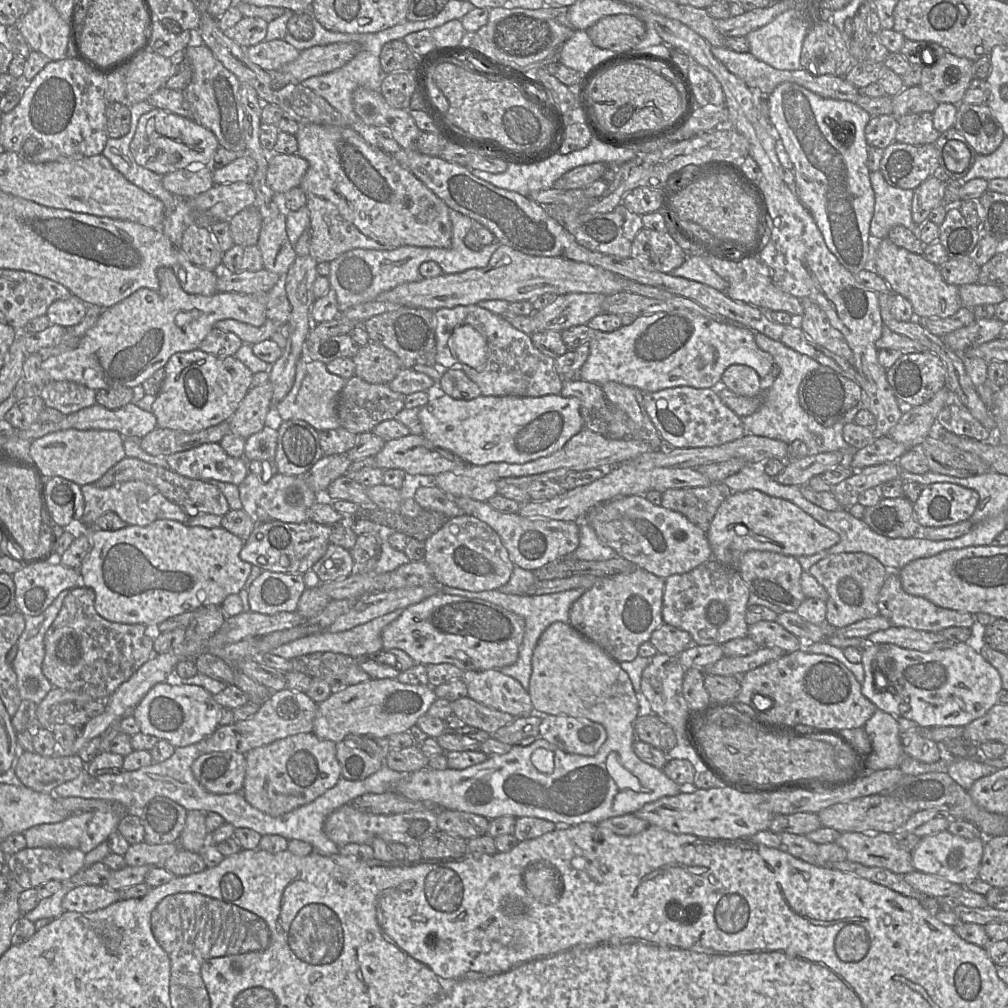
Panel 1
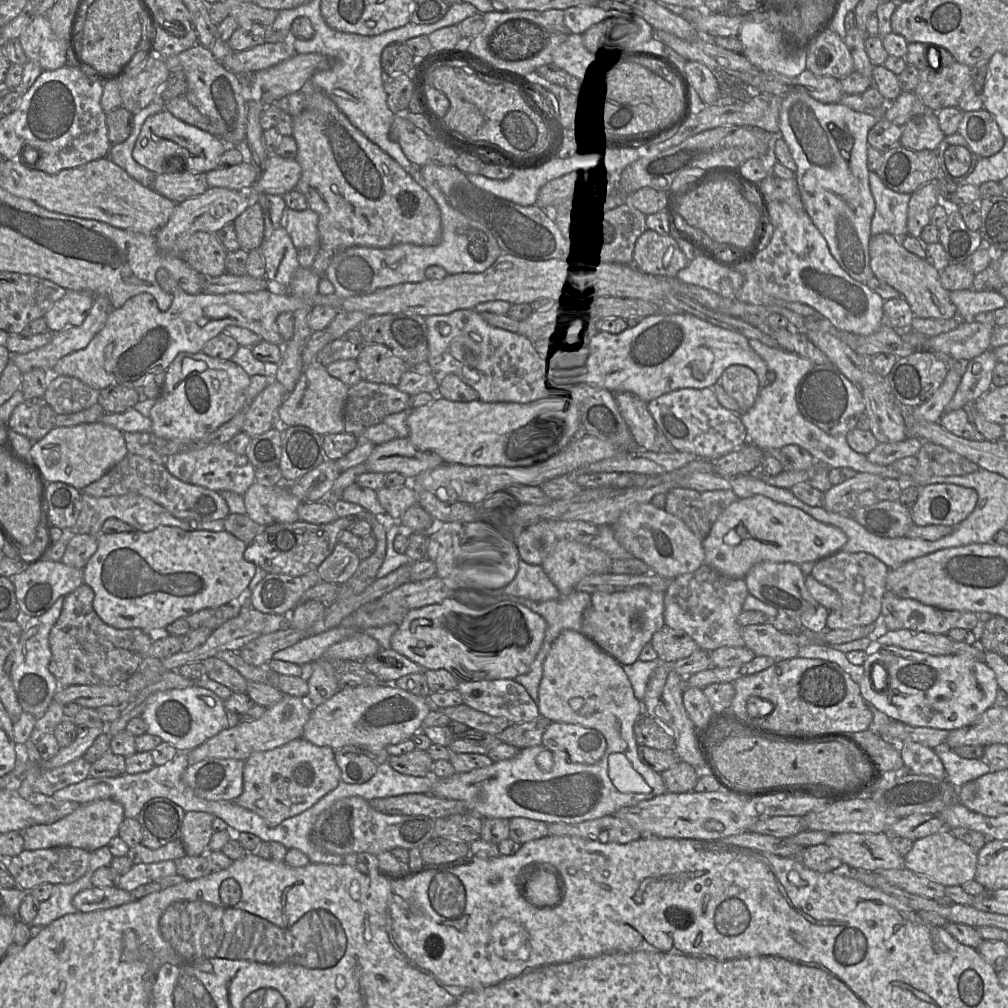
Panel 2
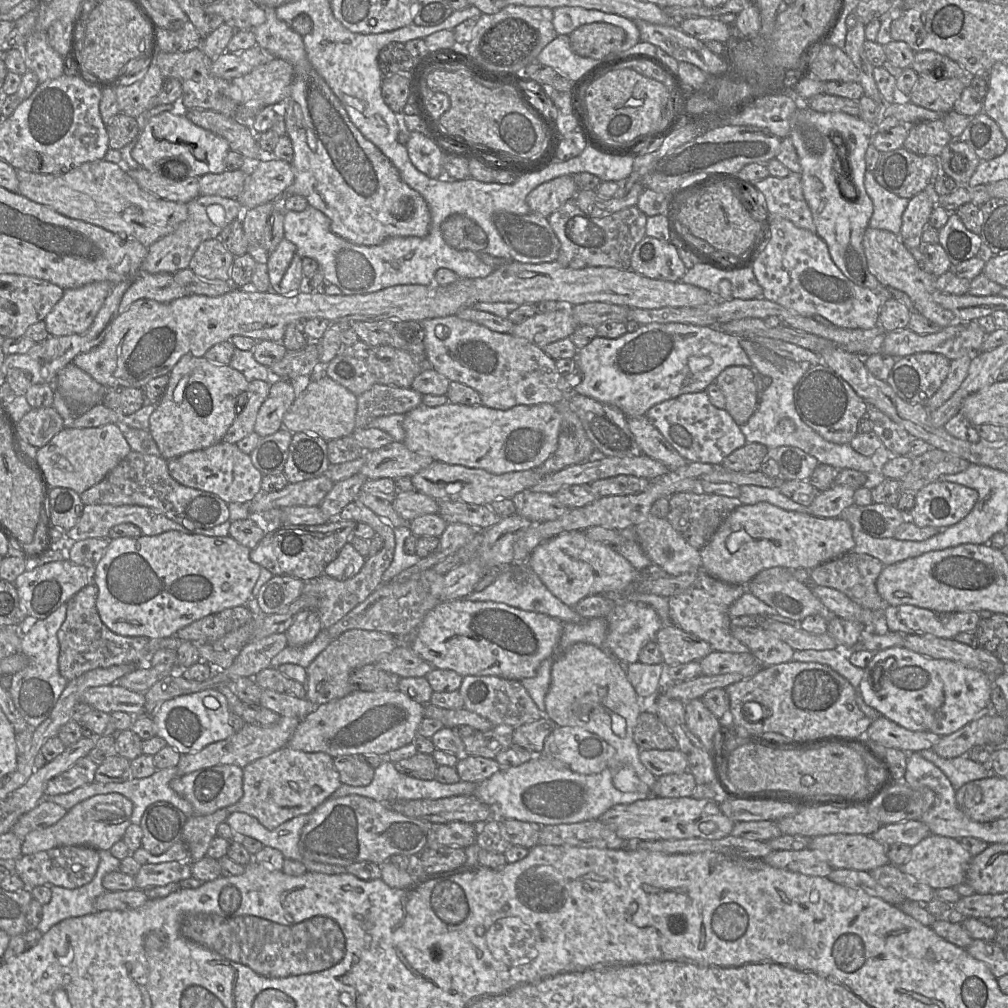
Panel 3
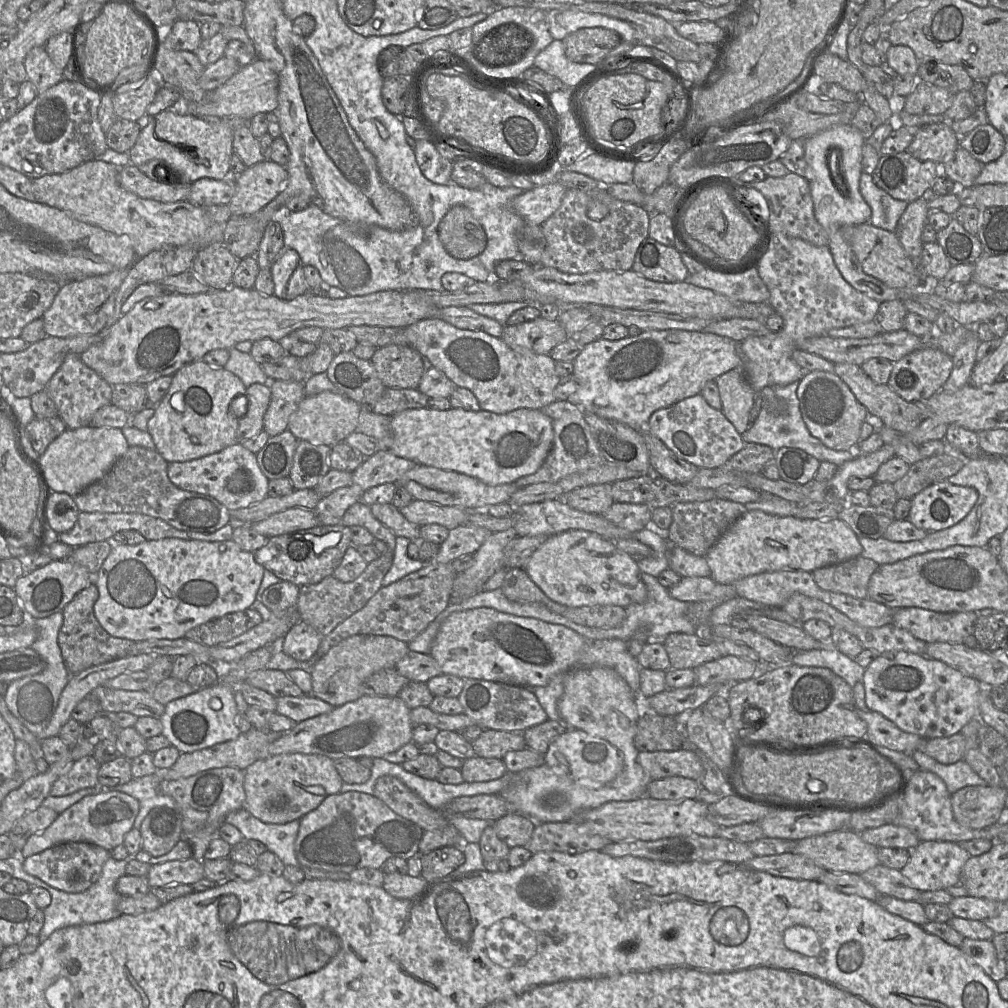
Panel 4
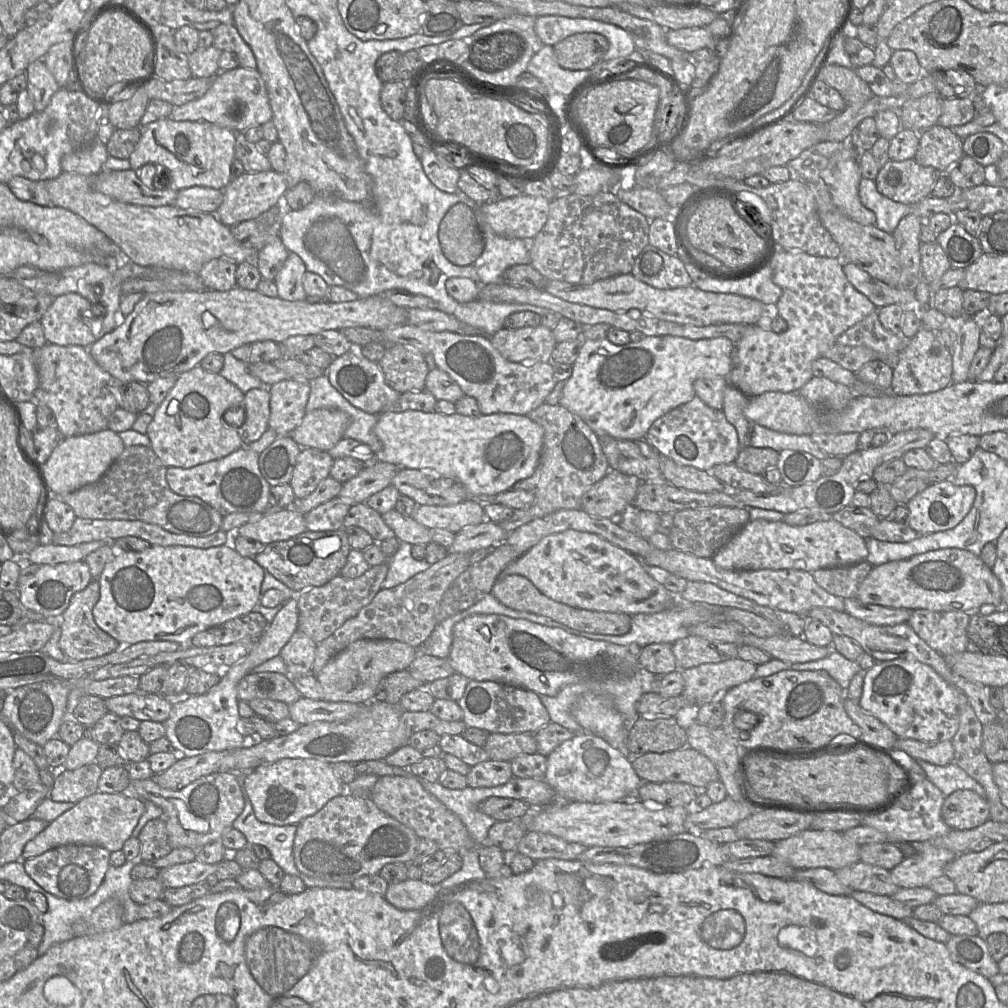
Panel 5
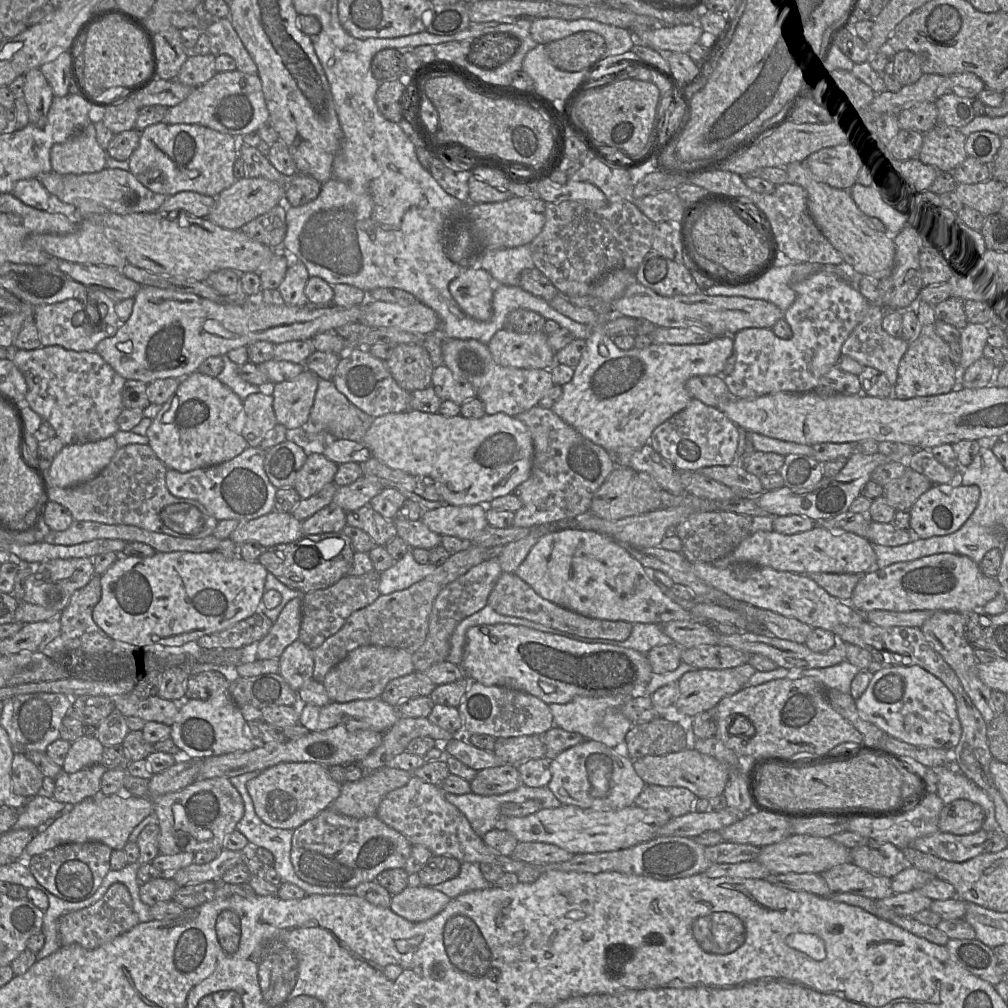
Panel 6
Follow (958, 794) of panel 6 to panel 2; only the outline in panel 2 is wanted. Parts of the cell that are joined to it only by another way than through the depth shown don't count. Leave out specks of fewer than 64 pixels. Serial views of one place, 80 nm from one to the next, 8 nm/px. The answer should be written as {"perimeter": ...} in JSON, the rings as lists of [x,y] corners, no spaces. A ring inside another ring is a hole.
{"perimeter":[[[945,743],[934,748],[946,771],[947,780],[957,789],[969,781],[991,772],[984,759],[965,759],[958,756]]]}

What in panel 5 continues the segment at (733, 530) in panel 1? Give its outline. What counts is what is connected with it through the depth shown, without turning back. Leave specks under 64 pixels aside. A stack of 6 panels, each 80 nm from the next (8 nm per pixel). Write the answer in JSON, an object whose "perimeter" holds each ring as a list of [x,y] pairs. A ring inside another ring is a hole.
{"perimeter":[[[825,519],[804,526],[791,526],[783,521],[750,520],[713,557],[714,564],[725,570],[800,570],[812,573],[819,569],[851,566],[866,561],[865,539],[834,519]]]}

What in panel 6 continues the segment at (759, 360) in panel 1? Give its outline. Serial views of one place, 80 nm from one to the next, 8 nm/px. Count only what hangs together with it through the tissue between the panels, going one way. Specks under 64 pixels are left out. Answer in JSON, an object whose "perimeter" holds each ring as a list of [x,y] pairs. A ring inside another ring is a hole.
{"perimeter":[[[615,269],[606,273],[590,288],[588,295],[597,299],[593,310],[598,313],[598,324],[591,327],[582,358],[574,368],[574,376],[570,382],[562,386],[562,395],[552,407],[553,412],[564,422],[611,455],[616,452],[632,452],[648,444],[654,429],[686,408],[693,399],[685,387],[687,380],[693,376],[722,375],[726,361],[734,351],[732,335],[719,336],[704,344],[652,343],[643,349],[618,348],[605,333],[605,324],[616,317],[624,316],[613,312],[612,302],[620,298],[625,289],[635,282],[637,279],[634,270]]]}

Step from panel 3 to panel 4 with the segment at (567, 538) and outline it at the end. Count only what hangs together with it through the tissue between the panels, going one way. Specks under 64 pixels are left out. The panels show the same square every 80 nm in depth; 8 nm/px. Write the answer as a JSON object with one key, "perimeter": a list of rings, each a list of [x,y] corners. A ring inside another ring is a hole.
{"perimeter":[[[585,530],[552,535],[523,566],[531,580],[551,600],[569,606],[617,605],[626,608],[647,597],[637,561],[615,547],[612,541]]]}

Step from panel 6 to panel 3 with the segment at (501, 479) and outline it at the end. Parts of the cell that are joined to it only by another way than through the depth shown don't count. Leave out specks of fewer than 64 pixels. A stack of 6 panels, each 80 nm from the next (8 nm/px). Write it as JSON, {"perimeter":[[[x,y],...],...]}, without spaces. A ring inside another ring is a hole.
{"perimeter":[[[448,402],[436,407],[422,404],[405,414],[403,443],[409,450],[426,454],[437,462],[480,468],[492,474],[504,474],[541,467],[557,449],[561,422],[561,414],[549,403],[517,405],[508,410],[497,410],[482,404],[468,406]]]}

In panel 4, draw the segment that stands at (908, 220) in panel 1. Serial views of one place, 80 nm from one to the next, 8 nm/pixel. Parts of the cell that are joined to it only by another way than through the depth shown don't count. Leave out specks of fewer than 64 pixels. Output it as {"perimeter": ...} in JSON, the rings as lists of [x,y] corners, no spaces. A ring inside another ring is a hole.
{"perimeter":[[[864,172],[860,178],[860,192],[872,210],[869,222],[878,228],[895,232],[898,221],[909,202],[890,196],[875,184],[871,174]]]}

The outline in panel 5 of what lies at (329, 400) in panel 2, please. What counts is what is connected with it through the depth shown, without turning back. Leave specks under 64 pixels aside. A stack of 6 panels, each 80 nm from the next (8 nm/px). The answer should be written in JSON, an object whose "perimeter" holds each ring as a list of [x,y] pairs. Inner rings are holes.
{"perimeter":[[[337,409],[308,411],[291,437],[301,448],[329,451],[341,439],[351,422],[350,416]]]}

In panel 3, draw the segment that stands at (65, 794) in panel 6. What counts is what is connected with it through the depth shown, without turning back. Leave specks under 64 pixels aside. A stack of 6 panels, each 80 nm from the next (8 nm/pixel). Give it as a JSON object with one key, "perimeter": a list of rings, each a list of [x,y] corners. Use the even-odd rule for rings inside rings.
{"perimeter":[[[88,756],[78,759],[66,771],[48,782],[44,797],[66,794],[79,787],[93,783],[97,767]]]}

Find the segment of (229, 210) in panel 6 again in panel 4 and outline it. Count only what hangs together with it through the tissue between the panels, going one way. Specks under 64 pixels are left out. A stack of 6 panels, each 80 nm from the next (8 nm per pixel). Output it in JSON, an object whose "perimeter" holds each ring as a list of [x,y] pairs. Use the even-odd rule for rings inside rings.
{"perimeter":[[[270,159],[246,169],[235,178],[235,193],[228,207],[232,217],[251,216],[271,202],[288,180],[288,172]]]}

